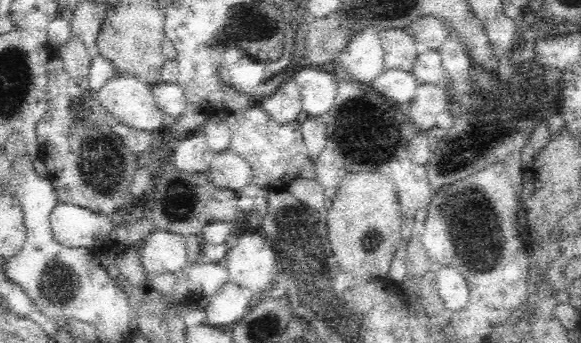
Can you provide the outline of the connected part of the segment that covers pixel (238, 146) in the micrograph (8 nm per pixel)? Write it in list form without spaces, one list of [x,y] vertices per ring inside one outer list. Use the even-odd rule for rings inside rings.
[[[256,106],[230,114],[227,126],[231,131],[229,148],[248,161],[254,185],[268,191],[286,191],[290,182],[310,164],[297,120],[276,123],[264,109]]]

